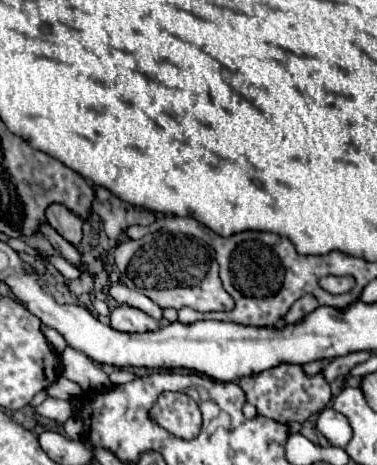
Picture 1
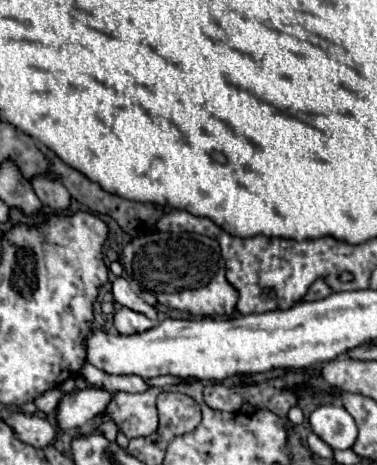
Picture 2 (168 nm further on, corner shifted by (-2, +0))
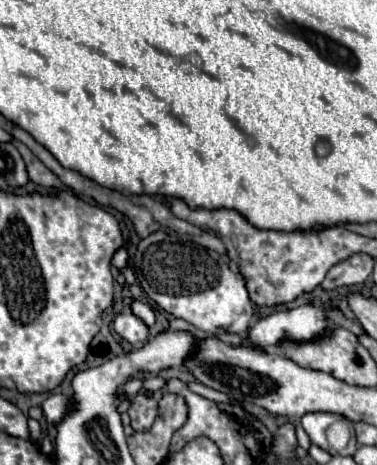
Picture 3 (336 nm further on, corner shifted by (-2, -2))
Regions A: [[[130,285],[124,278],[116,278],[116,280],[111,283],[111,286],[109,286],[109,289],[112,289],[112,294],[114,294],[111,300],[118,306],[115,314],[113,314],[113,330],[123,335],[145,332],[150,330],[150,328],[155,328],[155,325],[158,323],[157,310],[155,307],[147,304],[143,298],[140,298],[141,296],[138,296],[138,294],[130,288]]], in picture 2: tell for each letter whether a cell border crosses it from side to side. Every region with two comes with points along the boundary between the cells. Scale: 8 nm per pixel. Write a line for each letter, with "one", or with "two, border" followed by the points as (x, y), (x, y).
A: two, border (118, 307), (125, 306), (135, 311), (140, 311), (156, 323)

